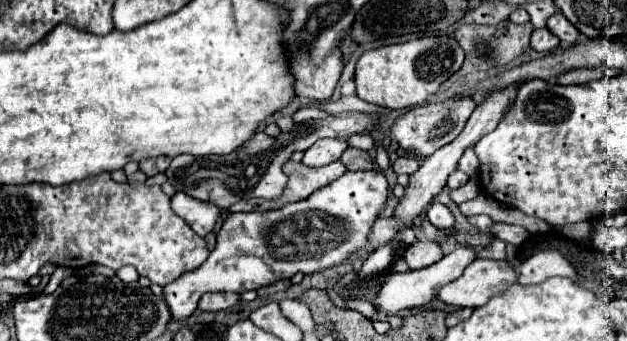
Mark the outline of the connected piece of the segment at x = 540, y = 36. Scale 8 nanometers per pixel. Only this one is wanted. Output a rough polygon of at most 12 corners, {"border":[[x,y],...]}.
{"border":[[548,29],[532,31],[530,47],[550,53],[558,47],[558,37]]}

